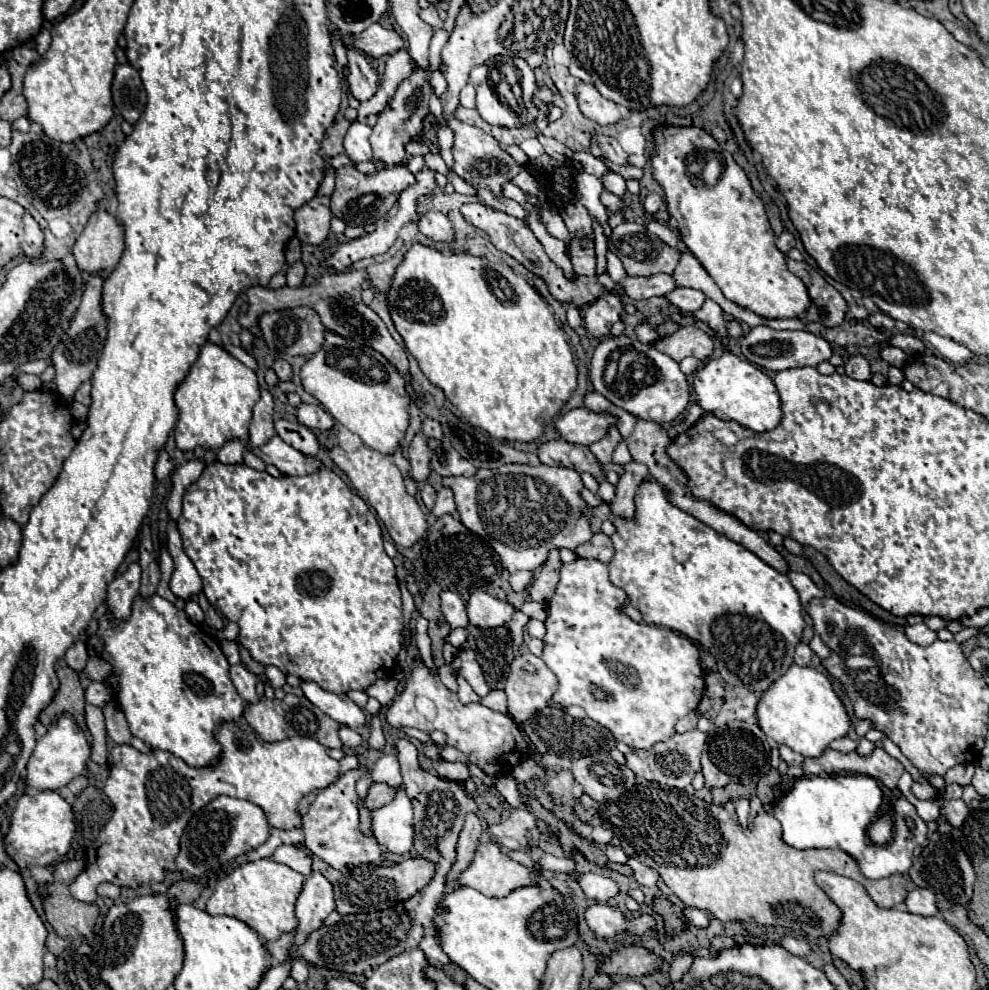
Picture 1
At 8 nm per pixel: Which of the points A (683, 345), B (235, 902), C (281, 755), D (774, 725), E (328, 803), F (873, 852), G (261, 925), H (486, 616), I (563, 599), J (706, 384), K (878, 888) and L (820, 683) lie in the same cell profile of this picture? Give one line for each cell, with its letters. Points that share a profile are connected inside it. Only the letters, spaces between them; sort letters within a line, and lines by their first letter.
A
B G
C
D L
E
F
H
I
J
K

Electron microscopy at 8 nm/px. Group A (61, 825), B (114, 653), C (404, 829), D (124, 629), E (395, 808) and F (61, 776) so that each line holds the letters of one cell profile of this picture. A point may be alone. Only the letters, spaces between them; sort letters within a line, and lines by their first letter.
A
B D
C E
F

